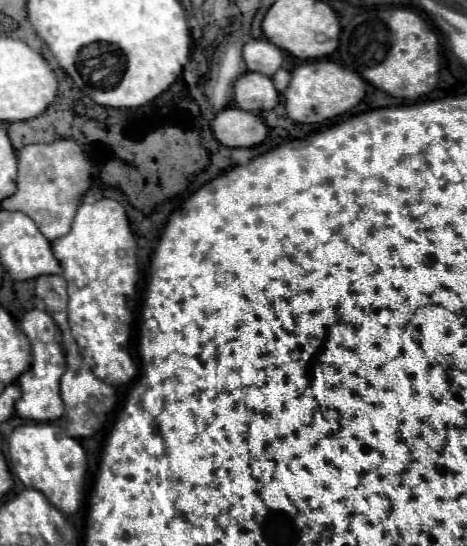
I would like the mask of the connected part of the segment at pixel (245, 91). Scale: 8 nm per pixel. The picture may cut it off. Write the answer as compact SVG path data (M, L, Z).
M248 71L234 83L234 101L244 111L260 113L274 109L280 101L280 95L270 77Z

